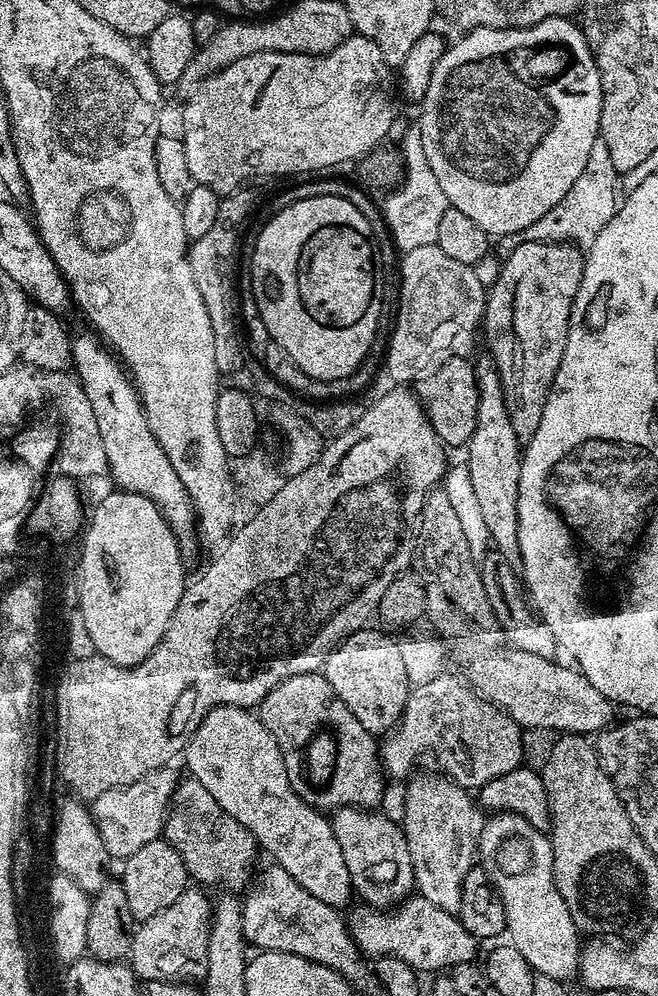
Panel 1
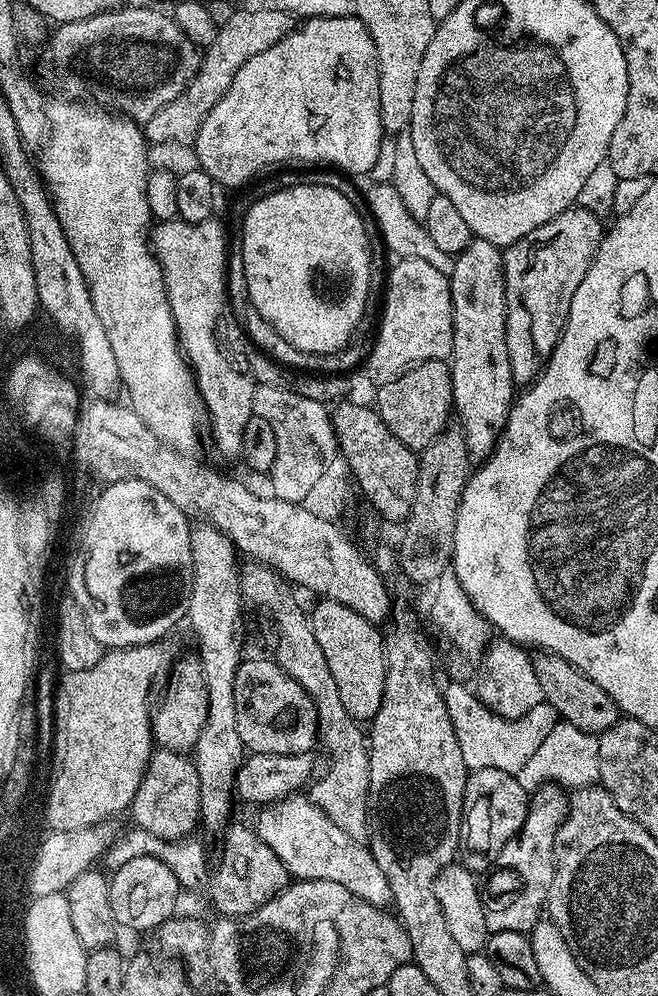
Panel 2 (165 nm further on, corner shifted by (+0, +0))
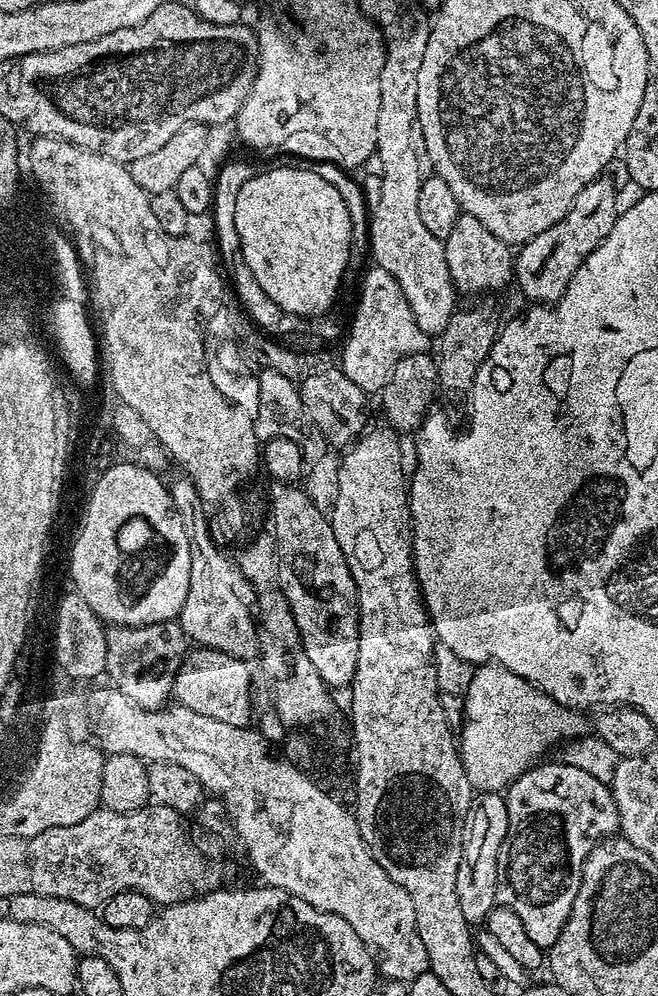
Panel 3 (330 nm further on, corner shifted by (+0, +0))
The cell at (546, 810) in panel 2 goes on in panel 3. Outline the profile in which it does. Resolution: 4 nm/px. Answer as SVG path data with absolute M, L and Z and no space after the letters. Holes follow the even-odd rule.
M540 762L513 780L506 789L508 829L502 850L498 854L498 894L496 903L501 908L514 910L526 926L533 942L542 949L549 949L558 942L562 926L570 918L570 906L580 889L582 866L590 850L599 841L611 837L620 827L618 806L614 806L612 789L591 774L561 762Z

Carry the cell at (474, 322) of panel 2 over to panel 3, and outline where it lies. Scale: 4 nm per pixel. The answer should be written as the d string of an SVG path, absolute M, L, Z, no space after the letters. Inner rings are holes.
M460 215L458 222L454 222L454 230L450 230L443 244L449 278L455 284L457 293L469 292L472 298L476 298L506 287L513 279L513 249L506 242L502 242L502 238L494 238L494 234L490 234L490 230L486 230L486 226L478 222L478 218Z

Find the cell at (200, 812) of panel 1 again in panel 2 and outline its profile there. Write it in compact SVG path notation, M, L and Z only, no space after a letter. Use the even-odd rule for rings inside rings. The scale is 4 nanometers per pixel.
M160 748L153 751L142 782L132 799L131 823L154 834L159 840L182 840L198 828L200 783L195 763L187 755ZM188 759L188 760L187 760Z

